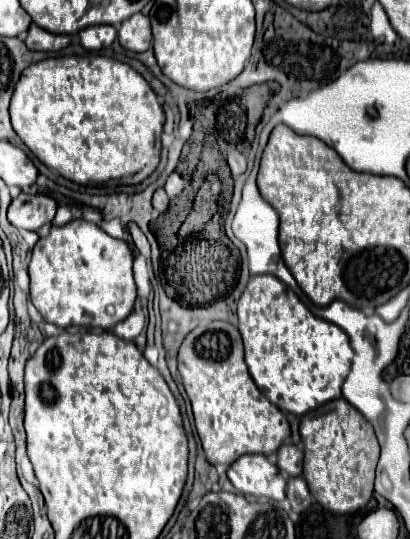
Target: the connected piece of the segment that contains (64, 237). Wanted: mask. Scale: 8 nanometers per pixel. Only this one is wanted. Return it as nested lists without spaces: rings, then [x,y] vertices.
[[[74,219],[64,227],[52,227],[48,235],[40,237],[36,247],[32,249],[30,259],[30,299],[34,307],[42,313],[44,321],[54,323],[58,327],[92,327],[110,331],[116,323],[124,321],[136,301],[136,283],[132,275],[132,249],[126,241],[114,239],[104,233],[98,225],[88,223],[84,219]]]

